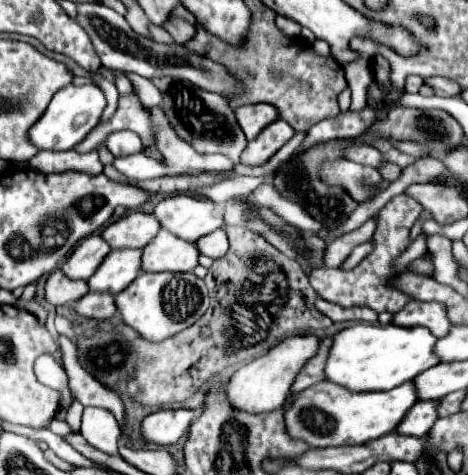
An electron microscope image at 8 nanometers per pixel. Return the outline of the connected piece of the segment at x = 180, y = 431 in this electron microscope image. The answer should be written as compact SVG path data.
M168 409L156 411L144 417L142 431L148 441L154 443L176 443L194 421L196 413L192 409Z

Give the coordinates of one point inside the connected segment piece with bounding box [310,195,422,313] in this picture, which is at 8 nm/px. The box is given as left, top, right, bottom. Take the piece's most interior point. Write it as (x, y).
(366, 285)

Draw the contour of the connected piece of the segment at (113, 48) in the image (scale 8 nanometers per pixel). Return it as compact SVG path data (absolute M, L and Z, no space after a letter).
M84 3L84 5L76 5L76 7L78 7L76 23L88 33L88 37L90 37L104 67L120 69L124 73L138 73L146 79L154 79L154 77L186 79L202 89L220 93L224 97L234 95L242 89L240 83L222 65L210 61L204 55L192 55L184 45L178 45L178 43L162 45L162 43L156 43L152 39L144 39L144 37L136 35L120 13L116 13L104 5Z

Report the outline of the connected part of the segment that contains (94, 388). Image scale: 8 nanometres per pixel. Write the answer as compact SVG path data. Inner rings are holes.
M59 335L58 342L64 353L64 367L68 375L68 387L72 397L84 407L102 407L114 413L120 429L126 433L126 409L118 395L118 391L100 383L94 375L90 375L80 363L74 343L64 335Z

